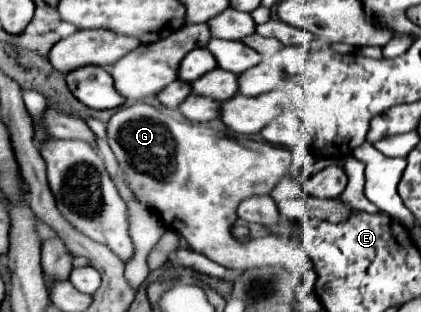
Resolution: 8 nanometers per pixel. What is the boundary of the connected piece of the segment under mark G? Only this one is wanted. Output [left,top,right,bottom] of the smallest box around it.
[108,102,312,276]

